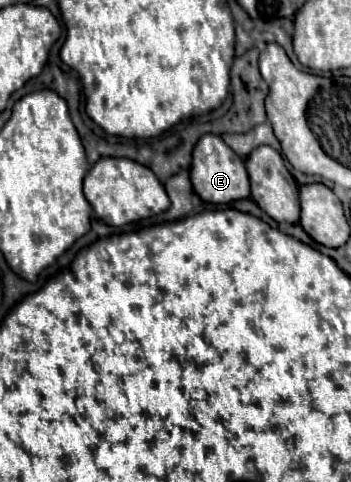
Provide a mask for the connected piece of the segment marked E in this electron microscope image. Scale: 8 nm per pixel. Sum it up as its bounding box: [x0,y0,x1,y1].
[190,135,250,205]

